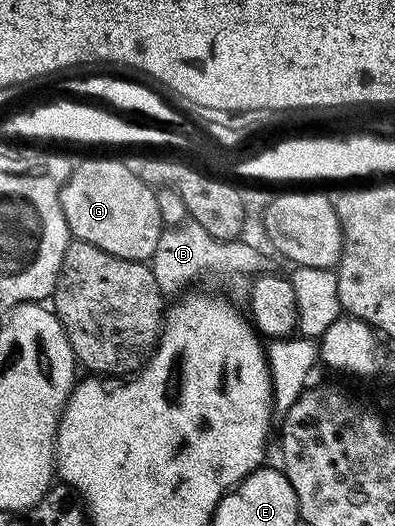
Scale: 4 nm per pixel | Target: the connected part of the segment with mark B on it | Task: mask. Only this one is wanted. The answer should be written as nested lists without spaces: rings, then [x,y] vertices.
[[[191,219],[162,231],[150,264],[153,277],[164,295],[179,294],[186,289],[184,287],[202,277],[224,277],[242,271],[286,275],[292,267],[290,260],[283,258],[281,261],[272,261],[239,239],[216,239],[199,222]]]

